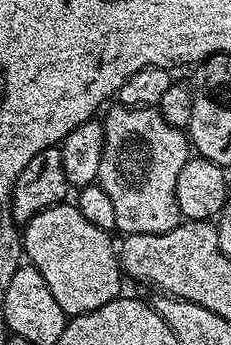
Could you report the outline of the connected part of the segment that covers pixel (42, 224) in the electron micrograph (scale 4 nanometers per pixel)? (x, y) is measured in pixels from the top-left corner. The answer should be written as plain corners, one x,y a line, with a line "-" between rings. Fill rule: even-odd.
63,201
36,213
36,217
24,224
20,231
20,247
25,258
26,255
30,258
27,259
29,266
44,277
60,309
64,309
67,317
73,317
92,313
123,294
124,272
116,243
110,238
111,232
92,225
73,202

